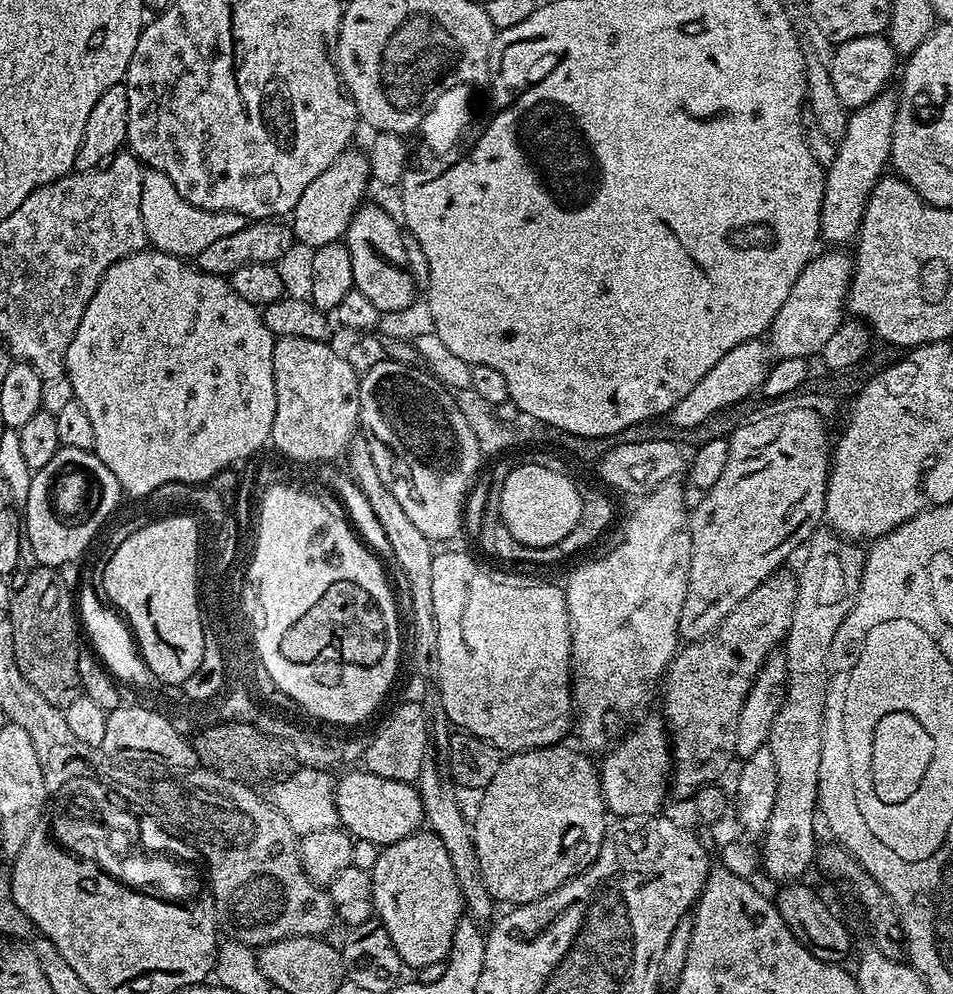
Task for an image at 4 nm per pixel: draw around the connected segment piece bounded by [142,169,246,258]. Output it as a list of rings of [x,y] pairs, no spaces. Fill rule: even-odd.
[[[152,169],[145,171],[142,182],[142,226],[146,226],[149,245],[155,251],[181,258],[195,258],[217,238],[226,238],[226,234],[242,230],[245,223],[245,217],[236,212],[211,212],[188,204],[166,174]]]

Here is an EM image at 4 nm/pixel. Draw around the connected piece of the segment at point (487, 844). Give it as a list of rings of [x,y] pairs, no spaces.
[[[553,746],[550,748],[529,748],[527,752],[514,752],[505,755],[498,766],[498,774],[494,774],[494,778],[490,778],[490,782],[482,789],[484,796],[480,800],[480,809],[476,812],[476,820],[474,816],[474,827],[472,830],[472,840],[476,844],[476,853],[478,854],[478,866],[482,878],[486,882],[486,890],[492,895],[493,901],[500,900],[504,906],[515,906],[518,904],[529,904],[538,898],[542,898],[546,894],[550,894],[556,888],[562,887],[573,880],[575,876],[593,864],[600,857],[600,847],[604,845],[604,835],[608,833],[610,827],[610,813],[608,803],[604,800],[602,794],[602,786],[600,785],[600,774],[597,765],[592,764],[592,760],[583,751],[575,752],[572,748],[564,748],[565,746]]]

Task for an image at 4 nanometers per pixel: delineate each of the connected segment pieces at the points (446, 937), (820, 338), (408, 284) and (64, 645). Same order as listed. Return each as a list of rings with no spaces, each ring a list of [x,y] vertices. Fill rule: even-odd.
[[[421,830],[411,832],[409,836],[393,844],[383,845],[371,873],[375,915],[386,926],[390,942],[394,942],[394,950],[398,950],[400,955],[401,965],[408,967],[409,964],[412,970],[418,970],[422,966],[430,966],[430,962],[447,961],[454,930],[466,909],[454,866],[450,866],[450,854],[446,854],[442,838],[438,838],[430,830]]]
[[[844,250],[824,251],[828,252],[821,251],[813,255],[802,274],[798,274],[798,282],[794,282],[786,302],[782,302],[782,310],[778,310],[774,318],[770,329],[770,348],[777,357],[812,358],[815,352],[816,355],[823,353],[826,342],[830,342],[830,334],[834,334],[840,321],[845,319],[854,260],[849,253],[847,256]]]
[[[365,203],[357,208],[346,233],[350,250],[350,262],[354,266],[352,283],[382,314],[404,312],[416,300],[418,289],[406,262],[406,250],[402,246],[404,232],[401,225],[384,208]]]
[[[37,566],[27,573],[28,576],[20,584],[20,589],[11,593],[6,615],[12,622],[12,637],[14,638],[14,654],[18,670],[26,678],[46,702],[50,702],[58,709],[66,709],[74,698],[82,695],[78,682],[78,650],[82,647],[81,641],[76,641],[78,634],[78,613],[74,607],[74,596],[68,593],[61,573],[57,569],[47,566]]]

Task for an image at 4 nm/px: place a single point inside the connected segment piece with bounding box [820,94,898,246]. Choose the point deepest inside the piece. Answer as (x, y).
(862, 157)

